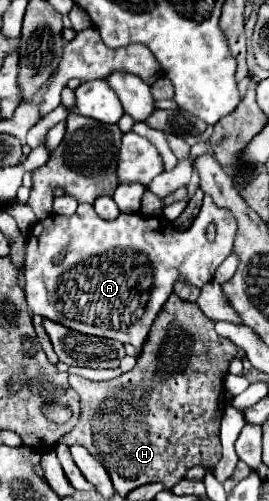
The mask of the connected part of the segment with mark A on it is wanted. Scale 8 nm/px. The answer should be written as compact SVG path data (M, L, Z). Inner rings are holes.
M206 195L206 201L202 203L202 209L198 213L198 217L192 221L192 225L186 229L186 231L176 231L174 225L164 219L164 217L144 217L144 215L138 215L138 213L120 213L116 219L112 221L106 221L102 217L96 215L94 207L92 205L78 205L78 213L66 217L66 215L52 215L52 217L46 217L44 221L38 221L30 235L28 235L28 249L26 249L26 301L28 301L28 307L32 313L40 315L40 317L46 317L46 319L52 319L56 323L62 323L74 331L80 331L80 333L86 333L86 335L98 335L98 337L108 337L108 339L116 339L120 343L130 343L134 347L142 347L144 341L146 341L146 335L150 331L150 325L152 325L152 319L156 319L158 311L162 309L162 305L166 303L166 299L170 297L172 289L174 289L174 281L178 279L186 279L190 281L192 285L196 287L204 287L206 283L210 283L214 279L214 271L218 269L218 265L232 253L232 245L234 245L234 237L236 237L236 231L238 231L238 225L236 225L236 217L232 215L232 211L228 209L220 209L216 207L216 203L212 201L210 195ZM208 223L216 223L216 239L214 241L208 241L204 237L204 229L208 227ZM64 253L62 261L60 263L54 263L54 259Z

